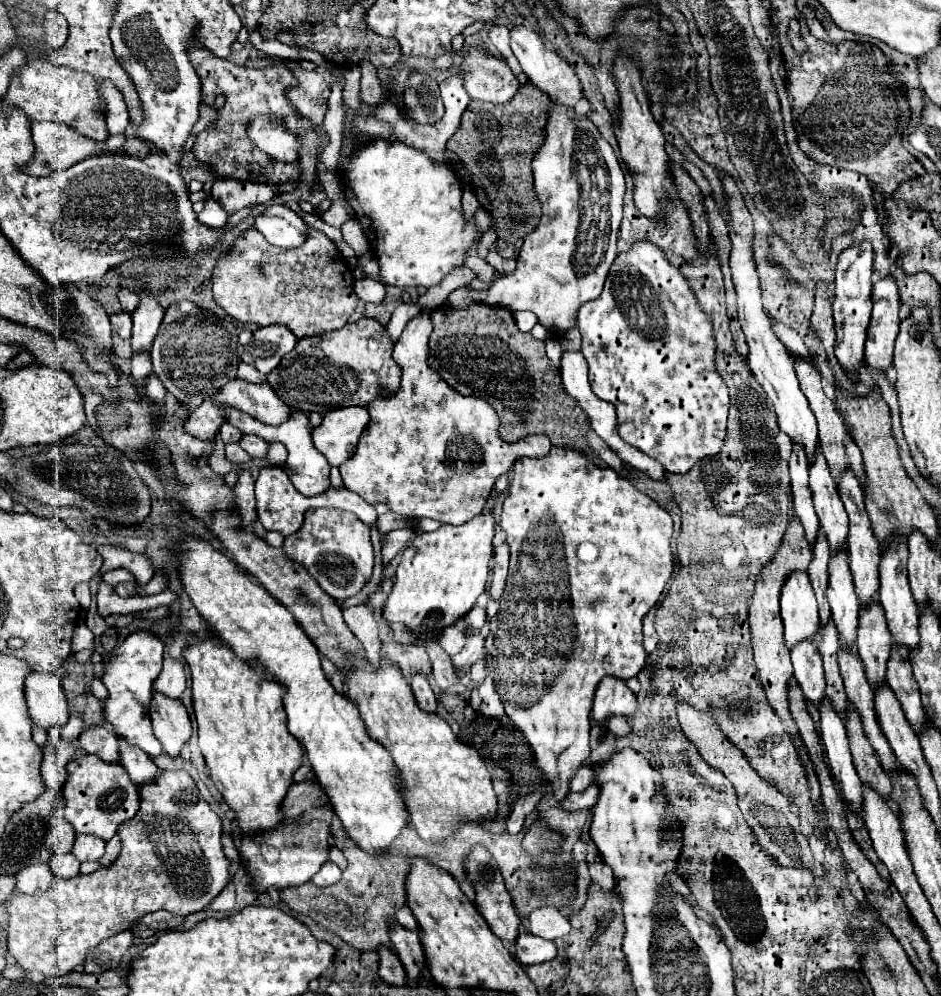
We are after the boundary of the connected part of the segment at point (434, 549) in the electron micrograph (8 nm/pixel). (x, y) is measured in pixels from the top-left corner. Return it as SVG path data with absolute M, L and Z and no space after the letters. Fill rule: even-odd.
M493 510L461 526L443 524L435 532L419 534L403 552L395 584L385 600L385 620L405 624L417 634L417 644L433 640L437 632L465 616L485 592L493 558Z

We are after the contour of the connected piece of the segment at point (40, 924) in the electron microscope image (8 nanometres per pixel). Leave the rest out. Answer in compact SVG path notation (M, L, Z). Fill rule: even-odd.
M163 770L151 786L141 786L141 808L135 818L123 822L117 830L121 838L121 854L115 864L99 868L93 874L79 874L69 880L53 878L53 884L43 894L15 894L7 902L7 950L15 962L31 976L53 978L65 976L83 966L87 950L103 940L129 930L131 924L147 912L167 910L187 916L203 910L229 882L229 860L221 848L221 818L199 794L195 780L185 770Z

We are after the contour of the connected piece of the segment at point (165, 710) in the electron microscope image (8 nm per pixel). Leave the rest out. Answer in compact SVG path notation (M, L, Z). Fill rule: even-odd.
M155 692L155 694L153 694L153 700L151 700L149 716L151 716L151 722L153 722L153 732L155 732L157 740L163 744L163 750L165 750L169 756L179 756L181 746L183 746L183 744L189 740L189 736L191 736L191 720L189 720L189 714L187 714L183 702L177 700L177 698L169 698L169 696L165 696L165 694Z

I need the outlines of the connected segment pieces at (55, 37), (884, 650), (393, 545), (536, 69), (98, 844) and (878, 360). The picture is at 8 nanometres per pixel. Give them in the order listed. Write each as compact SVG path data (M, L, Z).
M49 10L45 16L45 42L51 50L57 50L65 44L65 16L57 10Z
M879 600L871 602L867 610L859 610L859 634L857 634L857 650L861 660L865 662L865 674L869 678L871 688L885 680L887 658L891 650L891 634L887 634L887 620L883 618L883 606Z
M401 528L401 530L393 530L385 536L385 544L383 544L383 564L389 564L389 560L393 560L397 556L399 550L403 550L403 546L411 540L411 536L415 534L413 528Z
M513 26L511 28L511 50L515 54L515 58L519 60L523 72L527 74L527 78L539 86L545 94L549 94L551 98L555 98L557 102L563 102L563 104L569 104L569 106L575 106L577 100L581 98L581 84L579 84L579 78L575 74L575 70L555 52L555 50L549 50L543 42L543 38L527 28L527 26Z
M79 834L75 838L75 846L73 846L71 854L81 862L85 862L85 860L95 862L105 854L105 842L101 838L91 836L91 834Z
M891 276L881 278L871 292L873 312L867 328L865 360L869 366L889 370L893 362L893 344L899 332L899 292L897 282Z

